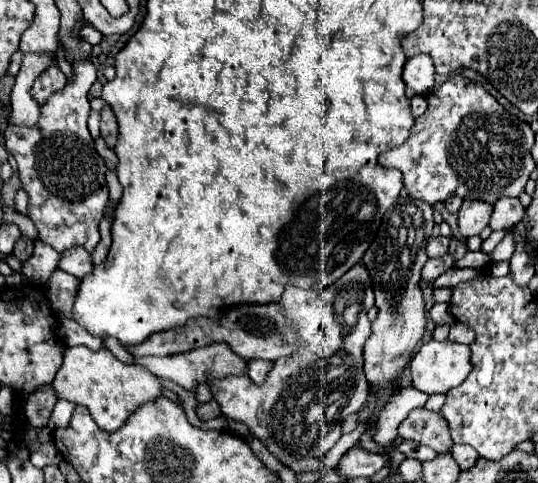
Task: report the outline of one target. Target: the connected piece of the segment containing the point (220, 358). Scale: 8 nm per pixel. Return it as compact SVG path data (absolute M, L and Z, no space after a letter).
M211 343L207 347L199 347L199 349L191 349L187 353L177 353L177 355L167 355L167 357L135 357L135 363L145 365L147 369L151 369L151 373L155 373L161 379L169 379L177 385L181 385L183 389L191 391L195 389L195 385L199 381L207 381L207 375L213 377L227 377L227 375L235 375L235 373L245 373L247 365L241 357L237 357L227 345L223 343Z

